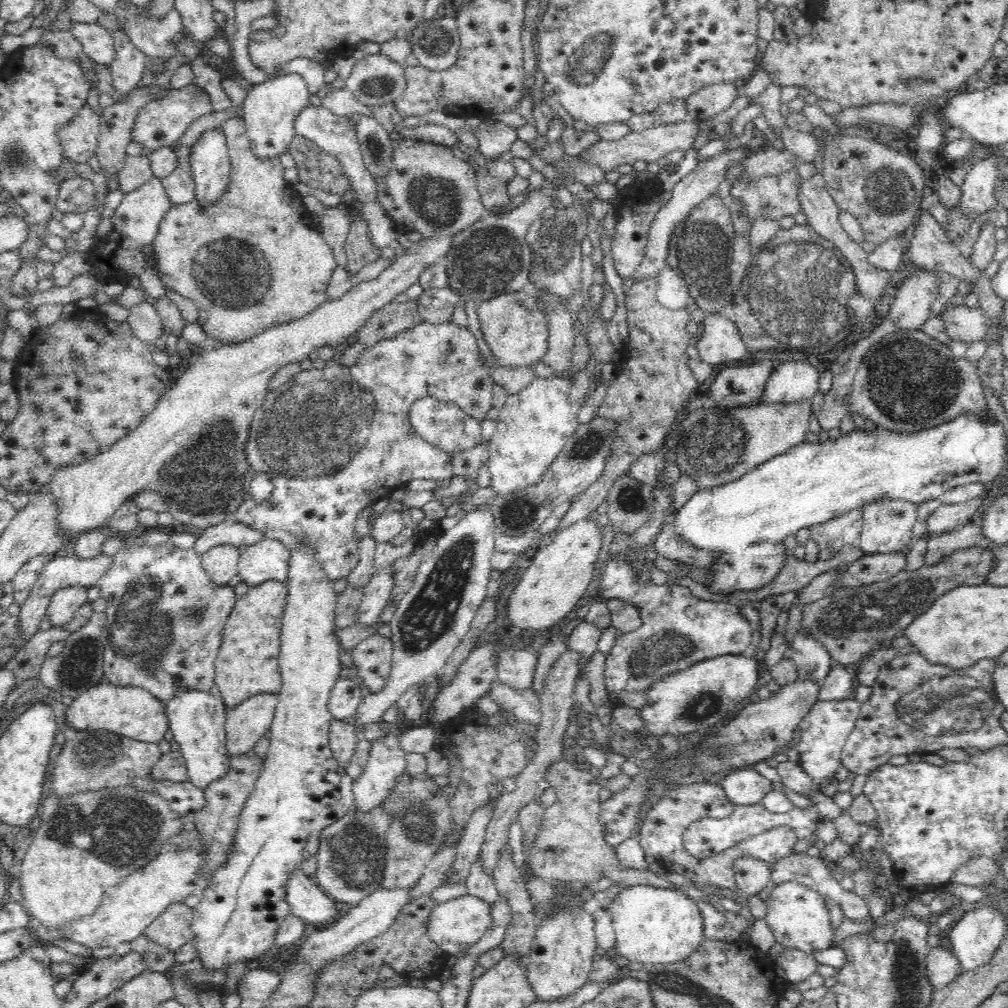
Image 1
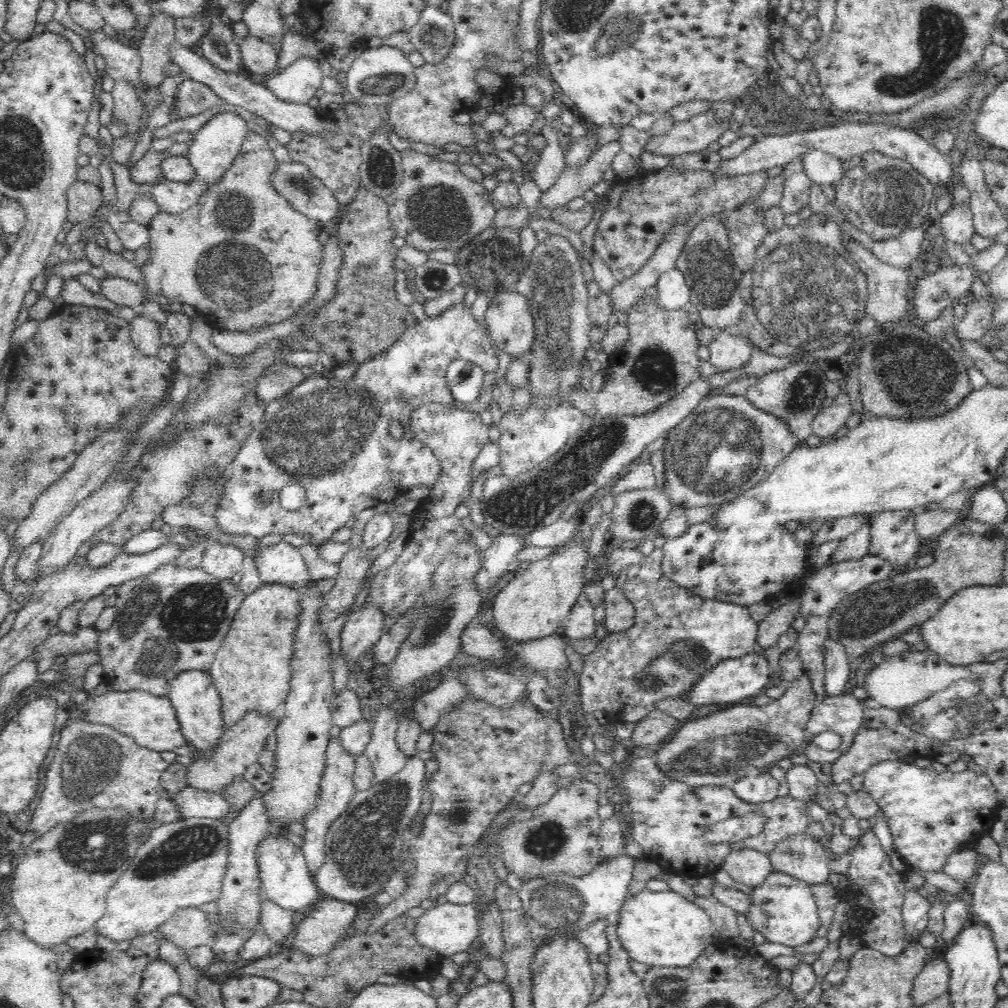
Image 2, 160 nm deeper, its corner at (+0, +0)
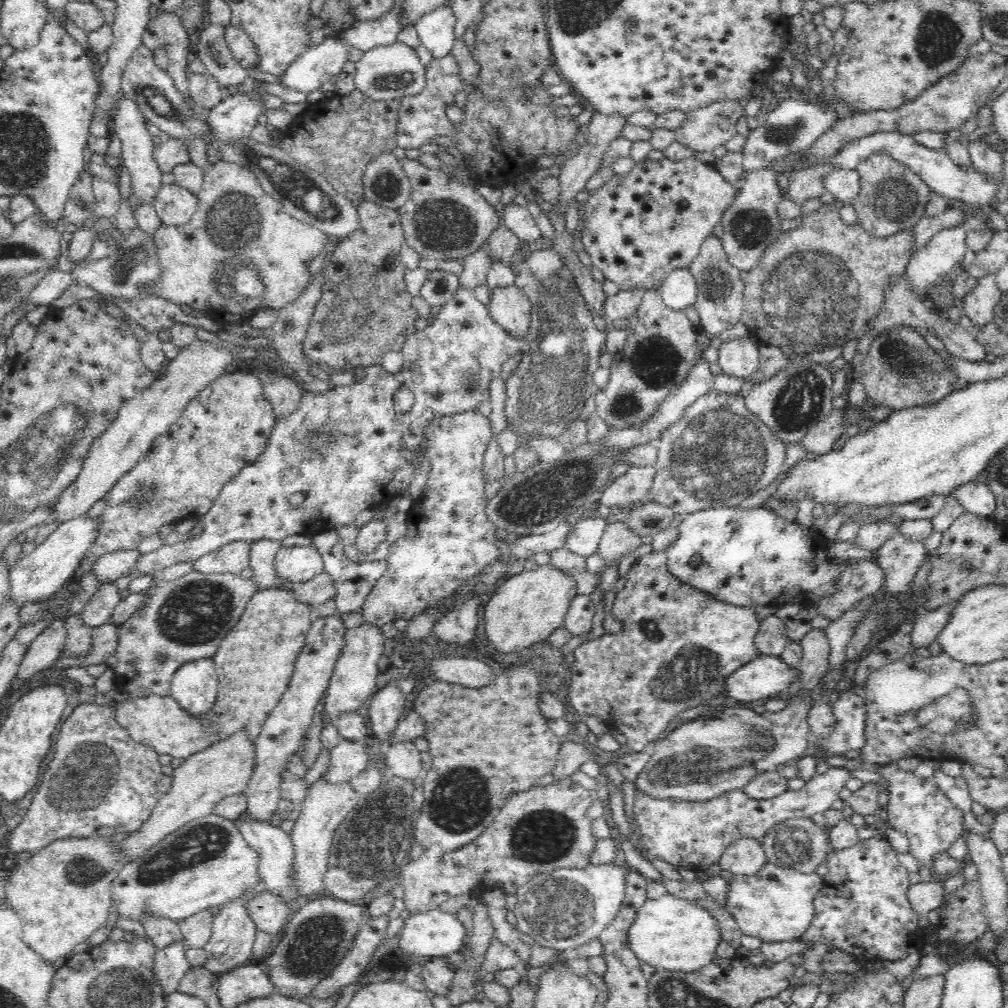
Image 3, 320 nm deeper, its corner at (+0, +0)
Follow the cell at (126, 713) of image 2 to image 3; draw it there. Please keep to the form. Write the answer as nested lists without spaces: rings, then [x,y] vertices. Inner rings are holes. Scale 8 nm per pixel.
[[[268,588],[259,592],[248,602],[242,617],[234,629],[222,640],[220,647],[213,655],[214,666],[219,678],[219,689],[216,704],[210,712],[197,720],[190,713],[184,711],[180,704],[169,694],[154,694],[141,698],[129,698],[125,702],[118,702],[115,708],[116,723],[128,731],[136,742],[152,747],[158,754],[169,754],[174,758],[188,758],[192,754],[202,752],[212,744],[226,740],[236,732],[248,732],[248,740],[255,742],[264,726],[264,722],[276,709],[278,702],[289,687],[296,659],[303,650],[314,618],[313,606],[300,603],[294,591],[280,588]]]

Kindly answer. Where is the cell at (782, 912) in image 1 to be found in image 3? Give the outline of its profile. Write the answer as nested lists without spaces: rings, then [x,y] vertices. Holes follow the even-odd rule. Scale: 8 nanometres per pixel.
[[[768,861],[753,875],[733,875],[729,893],[722,904],[735,918],[746,936],[756,936],[763,942],[796,940],[808,930],[814,918],[813,900],[819,893],[823,878],[816,872],[804,873]]]

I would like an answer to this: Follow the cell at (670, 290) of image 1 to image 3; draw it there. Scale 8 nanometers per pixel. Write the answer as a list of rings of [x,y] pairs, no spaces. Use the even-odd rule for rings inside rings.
[[[688,267],[669,272],[658,289],[664,304],[674,311],[694,305],[698,296],[696,279]]]

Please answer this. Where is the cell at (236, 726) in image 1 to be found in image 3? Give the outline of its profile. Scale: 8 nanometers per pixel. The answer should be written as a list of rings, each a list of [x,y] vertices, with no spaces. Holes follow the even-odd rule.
[[[244,730],[186,758],[173,770],[171,789],[160,797],[150,818],[137,831],[121,840],[120,847],[127,862],[138,860],[184,824],[212,814],[214,804],[226,796],[244,793],[253,773],[255,758],[255,743],[248,740],[248,732]]]

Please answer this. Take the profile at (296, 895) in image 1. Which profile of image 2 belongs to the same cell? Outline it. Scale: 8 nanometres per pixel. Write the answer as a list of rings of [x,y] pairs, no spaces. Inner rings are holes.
[[[267,833],[258,846],[255,857],[259,868],[263,898],[274,901],[278,906],[302,916],[308,912],[323,895],[318,890],[313,875],[308,870],[300,846],[293,844],[280,833]]]

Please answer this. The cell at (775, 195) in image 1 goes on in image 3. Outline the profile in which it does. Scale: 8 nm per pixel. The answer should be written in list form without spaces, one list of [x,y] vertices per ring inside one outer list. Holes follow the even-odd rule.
[[[823,164],[793,173],[789,176],[788,196],[799,205],[808,198],[819,198],[826,192],[824,181],[834,170],[836,170],[834,166]]]

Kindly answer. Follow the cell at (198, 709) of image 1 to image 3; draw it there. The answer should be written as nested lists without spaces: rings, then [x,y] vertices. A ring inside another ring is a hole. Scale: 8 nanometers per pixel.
[[[212,656],[184,663],[171,680],[169,696],[200,720],[216,704],[219,678]]]

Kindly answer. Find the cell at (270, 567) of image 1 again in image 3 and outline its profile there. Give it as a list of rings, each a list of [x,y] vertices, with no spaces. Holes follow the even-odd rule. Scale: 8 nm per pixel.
[[[304,543],[292,545],[291,547],[282,547],[276,552],[276,573],[281,580],[285,582],[306,583],[313,580],[316,576],[325,572],[322,555],[313,545],[306,546]]]

